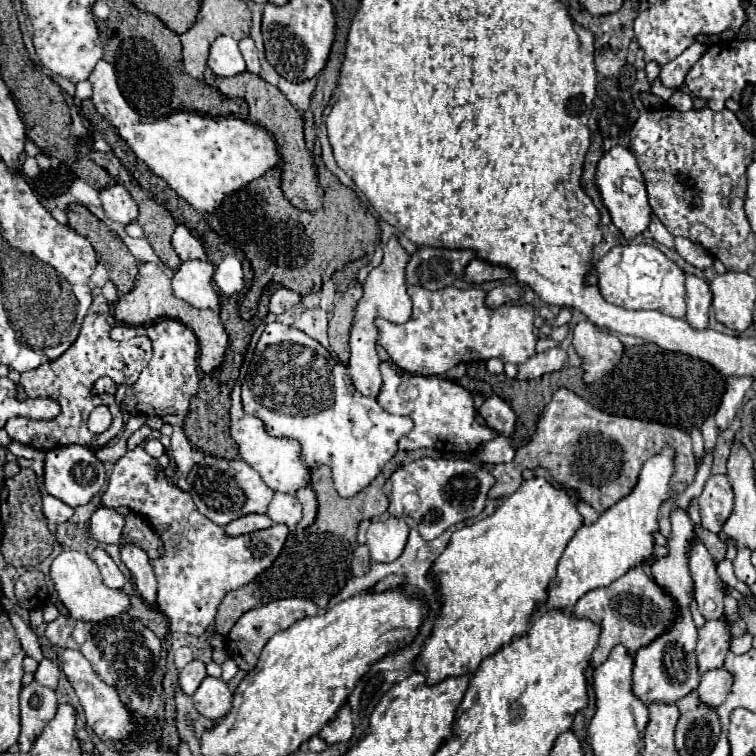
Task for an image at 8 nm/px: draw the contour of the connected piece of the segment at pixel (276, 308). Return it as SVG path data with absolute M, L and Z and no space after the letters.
M278 288L270 296L270 312L272 314L282 314L282 312L290 310L292 306L296 306L298 302L300 302L300 294L296 294L294 290L288 290L288 288Z

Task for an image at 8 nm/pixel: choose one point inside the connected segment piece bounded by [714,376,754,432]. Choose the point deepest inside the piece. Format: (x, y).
(737, 387)

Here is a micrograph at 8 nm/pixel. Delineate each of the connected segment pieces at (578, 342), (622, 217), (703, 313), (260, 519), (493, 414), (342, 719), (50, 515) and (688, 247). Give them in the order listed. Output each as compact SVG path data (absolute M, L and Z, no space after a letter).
M589 321L578 322L572 330L572 344L582 358L582 380L592 384L604 374L612 372L626 350L626 346L614 335L599 331Z
M614 146L610 152L606 152L602 156L602 160L598 162L596 184L598 184L598 190L602 194L602 200L608 208L608 212L612 216L614 226L624 234L626 240L642 234L648 228L652 208L648 204L644 178L642 178L642 172L638 168L638 162L636 162L636 156L632 154L632 150L622 148L622 146Z
M686 272L686 304L688 304L686 322L692 328L696 330L708 328L710 300L712 300L712 292L710 292L708 282L700 276Z
M248 514L248 516L240 516L240 520L232 520L232 524L224 526L224 530L230 536L240 536L240 534L248 534L248 532L270 528L272 524L274 522L266 514Z
M490 396L486 398L486 402L480 406L480 416L486 420L486 424L490 428L494 428L496 432L510 436L514 432L514 424L516 424L516 414L512 412L512 408L500 398L500 396Z
M344 704L344 706L336 712L336 718L330 720L330 722L318 732L318 736L320 736L322 740L326 740L328 744L336 744L336 742L346 742L346 740L350 740L352 732L354 732L352 714L350 714L348 704Z
M44 494L42 496L42 512L48 518L48 522L60 524L60 522L66 522L74 514L74 508L70 508L68 504L64 504L62 500L58 500L50 494Z
M676 238L676 252L678 252L688 264L692 264L692 266L698 268L698 270L706 270L706 268L710 268L712 262L714 262L714 256L712 256L708 250L700 248L700 244L690 242L688 238Z

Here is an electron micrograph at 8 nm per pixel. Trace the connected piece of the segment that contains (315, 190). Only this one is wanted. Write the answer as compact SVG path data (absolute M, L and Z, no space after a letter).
M208 68L204 72L204 82L218 88L228 98L244 98L248 102L248 108L250 108L250 118L248 120L258 124L258 126L264 126L274 136L274 140L278 144L280 158L282 158L282 184L280 184L280 188L284 192L284 196L300 210L314 212L314 210L322 208L324 192L318 184L316 166L312 162L312 156L310 156L310 152L304 144L302 116L286 100L286 96L276 86L270 86L260 76L252 76L250 72L242 72L242 74L236 74L232 78L220 78L220 76L214 76L214 72Z

